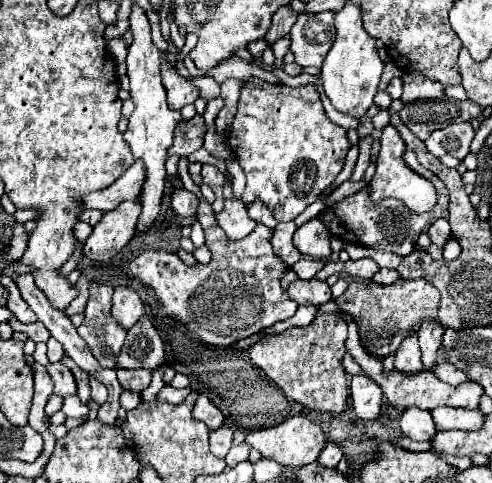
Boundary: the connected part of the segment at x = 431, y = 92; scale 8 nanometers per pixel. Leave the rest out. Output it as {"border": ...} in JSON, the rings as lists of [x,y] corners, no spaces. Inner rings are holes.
{"border":[[[404,73],[402,83],[404,83],[404,93],[400,99],[404,103],[410,103],[414,99],[434,99],[434,97],[444,95],[442,83],[430,81],[428,77],[424,77],[420,73]]]}

